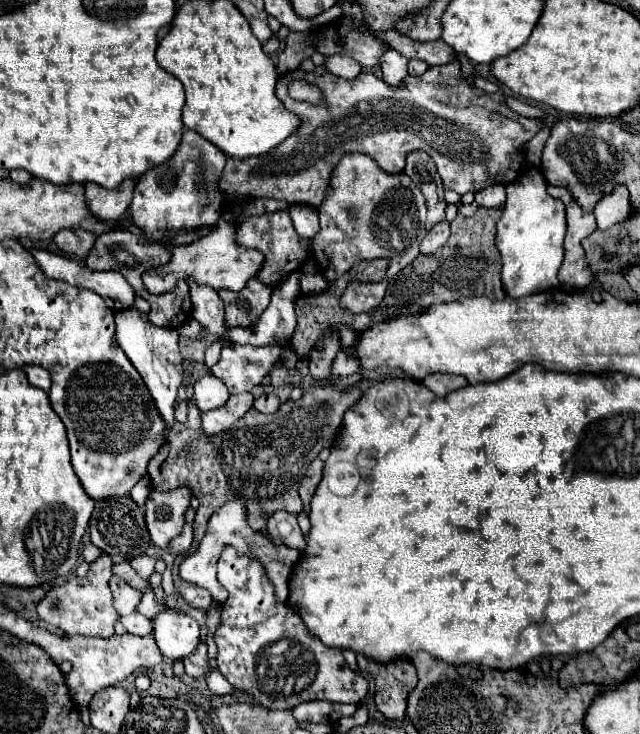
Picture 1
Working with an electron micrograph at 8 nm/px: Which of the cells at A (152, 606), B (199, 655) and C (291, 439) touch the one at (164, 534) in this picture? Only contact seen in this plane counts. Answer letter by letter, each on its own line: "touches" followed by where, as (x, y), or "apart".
A: apart
B: apart
C: touches (174, 489)

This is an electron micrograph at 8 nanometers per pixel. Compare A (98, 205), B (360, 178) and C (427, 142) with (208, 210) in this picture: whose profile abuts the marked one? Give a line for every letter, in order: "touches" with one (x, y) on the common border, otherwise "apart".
A: touches (131, 197)
B: apart
C: touches (219, 180)

